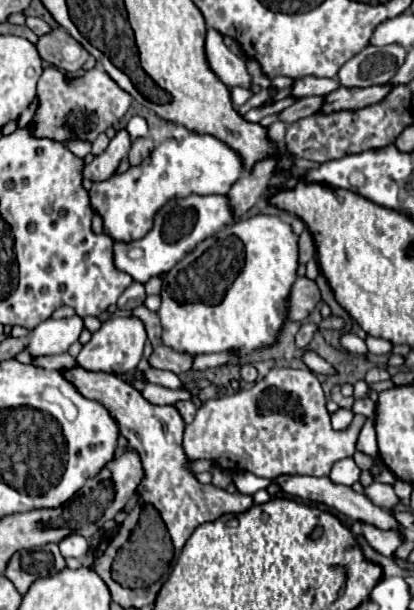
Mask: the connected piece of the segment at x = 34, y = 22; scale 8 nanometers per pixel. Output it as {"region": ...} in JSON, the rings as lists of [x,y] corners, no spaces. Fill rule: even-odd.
{"region":[[[27,16],[27,20],[25,20],[25,26],[29,26],[37,36],[41,36],[41,34],[47,34],[51,28],[49,28],[49,24],[45,24],[41,18],[31,18],[31,16]]]}

